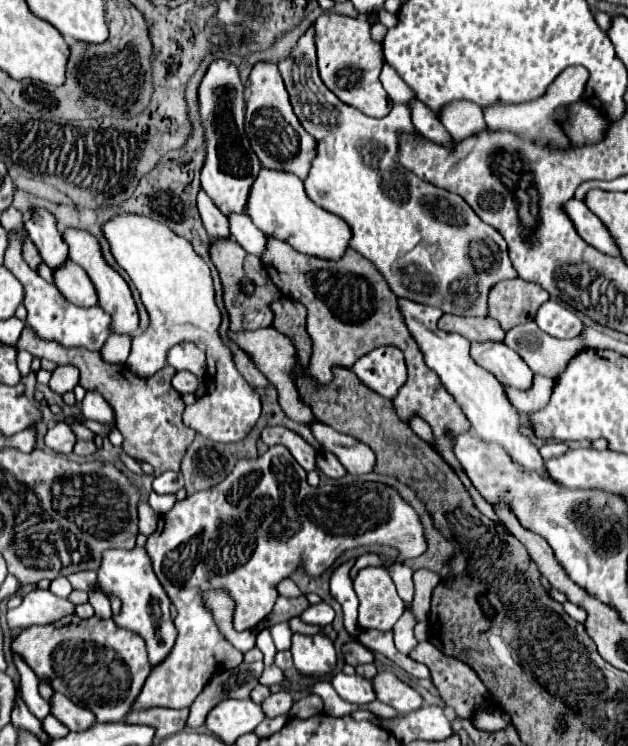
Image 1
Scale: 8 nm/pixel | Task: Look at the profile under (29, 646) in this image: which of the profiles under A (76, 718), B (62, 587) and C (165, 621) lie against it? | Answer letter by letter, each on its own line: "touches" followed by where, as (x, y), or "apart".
A: touches (77, 704)
B: apart
C: touches (140, 636)

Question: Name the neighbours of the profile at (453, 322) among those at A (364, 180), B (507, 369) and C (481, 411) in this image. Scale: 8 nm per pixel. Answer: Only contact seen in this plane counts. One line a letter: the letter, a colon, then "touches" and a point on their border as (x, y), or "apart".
A: touches (464, 315)
B: touches (487, 339)
C: touches (451, 331)

